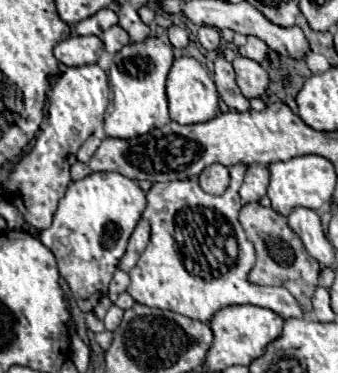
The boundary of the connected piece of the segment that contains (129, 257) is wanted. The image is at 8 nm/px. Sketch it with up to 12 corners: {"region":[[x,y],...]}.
{"region":[[140,219],[118,269],[128,273],[146,249],[150,225]]}

